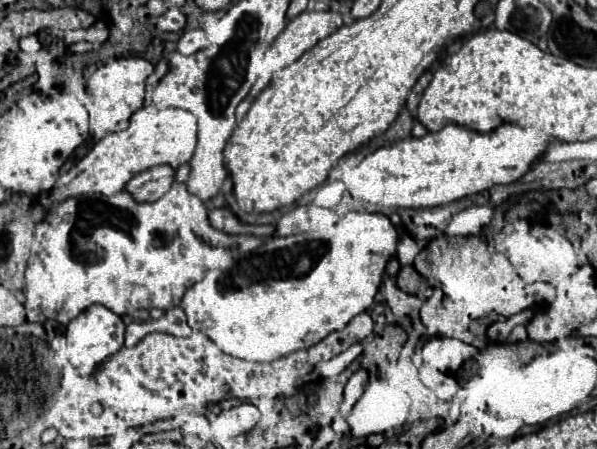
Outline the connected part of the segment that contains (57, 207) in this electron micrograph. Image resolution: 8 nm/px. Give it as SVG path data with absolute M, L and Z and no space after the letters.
M175 183L161 199L157 199L153 203L135 203L127 191L119 191L119 193L111 195L111 197L85 195L85 197L71 197L71 199L63 199L61 203L53 203L51 209L49 209L47 219L37 225L35 241L33 241L33 247L31 247L31 259L27 261L27 269L25 269L23 299L25 299L27 319L29 321L35 321L35 323L45 323L49 319L55 319L61 325L67 325L71 319L75 319L79 315L79 311L87 309L93 303L101 303L101 305L105 305L107 309L111 309L113 313L117 313L121 317L131 315L137 309L153 309L153 307L171 309L171 307L179 305L179 301L183 299L185 291L193 283L197 283L203 277L205 271L215 269L215 267L221 267L221 257L225 257L225 255L221 255L221 253L225 253L225 249L221 249L221 247L227 247L227 245L223 245L223 237L225 235L221 231L217 231L217 229L213 229L209 225L205 203L199 197L195 197L195 195L189 193L185 183Z

